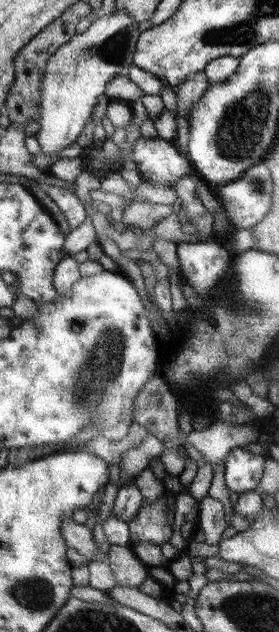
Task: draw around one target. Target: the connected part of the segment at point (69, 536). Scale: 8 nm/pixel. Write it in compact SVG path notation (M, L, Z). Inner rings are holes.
M64 518L60 522L60 533L67 547L76 549L88 562L96 560L96 540L91 523L81 525L73 518Z

